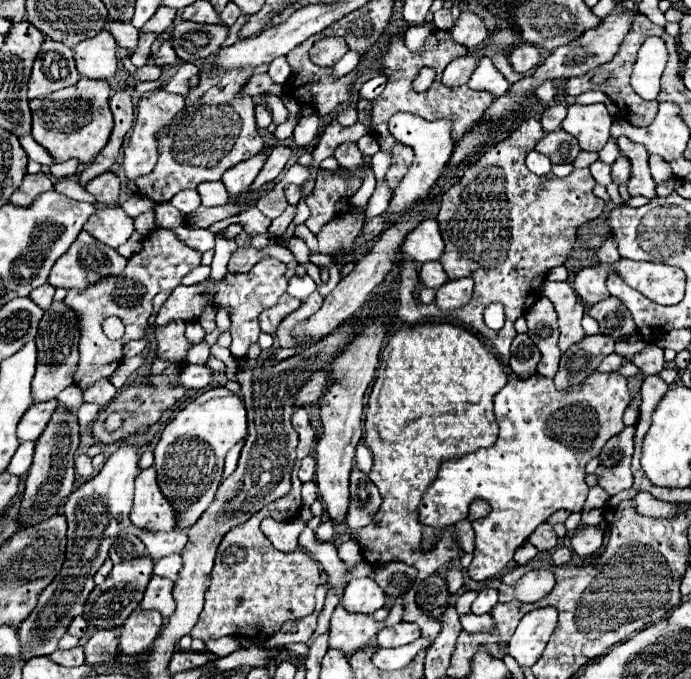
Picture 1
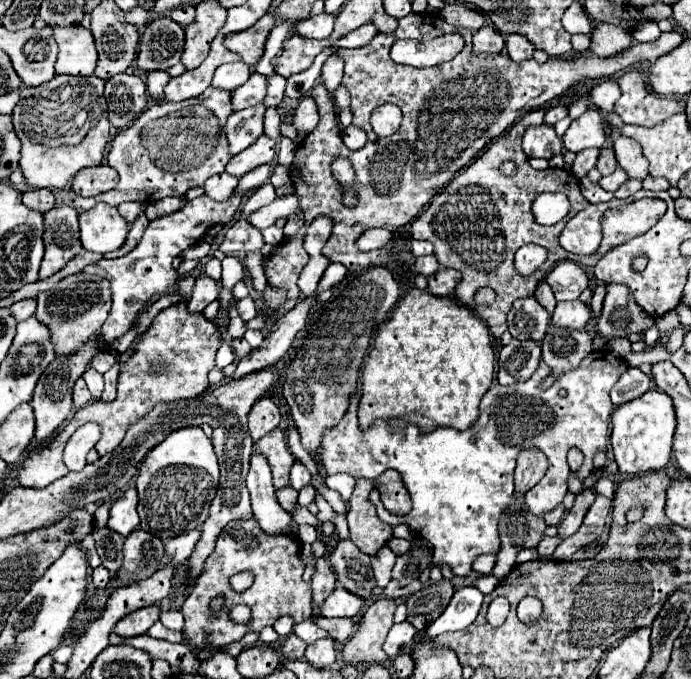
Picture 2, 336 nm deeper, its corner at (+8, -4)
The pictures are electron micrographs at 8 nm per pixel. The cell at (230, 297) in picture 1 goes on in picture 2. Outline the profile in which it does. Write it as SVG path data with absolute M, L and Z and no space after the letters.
M244 297L244 299L240 299L240 301L238 301L238 313L240 313L240 317L242 317L244 321L248 321L248 319L252 319L252 317L256 315L252 297Z

